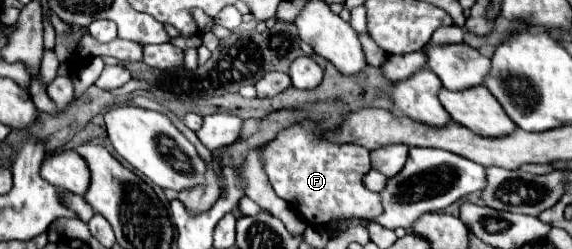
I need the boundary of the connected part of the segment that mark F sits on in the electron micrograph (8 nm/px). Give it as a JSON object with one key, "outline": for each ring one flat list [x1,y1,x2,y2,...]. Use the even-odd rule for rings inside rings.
{"outline":[[311,120,283,130,263,148,263,160,275,194,289,202,309,226,383,214,381,196,363,186,363,176,371,170,369,150,355,144,331,144]]}

